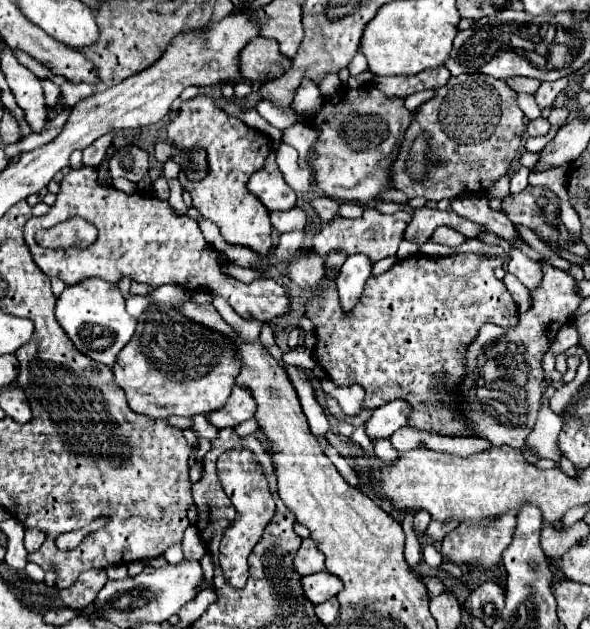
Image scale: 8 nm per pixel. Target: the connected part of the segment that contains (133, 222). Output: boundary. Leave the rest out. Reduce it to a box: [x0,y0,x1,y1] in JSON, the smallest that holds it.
[24,167,290,321]

